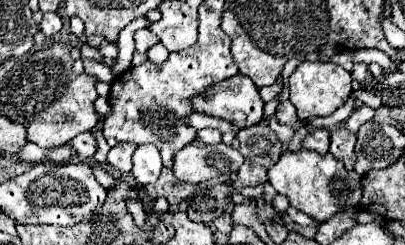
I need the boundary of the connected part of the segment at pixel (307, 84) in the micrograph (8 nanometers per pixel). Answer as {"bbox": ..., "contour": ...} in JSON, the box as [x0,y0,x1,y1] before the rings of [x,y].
{"bbox":[289,61,351,119],"contour":[[[305,61],[301,63],[289,77],[289,101],[295,105],[299,119],[307,119],[313,115],[331,115],[337,107],[341,107],[351,95],[351,75],[343,67],[335,63],[321,61]]]}

